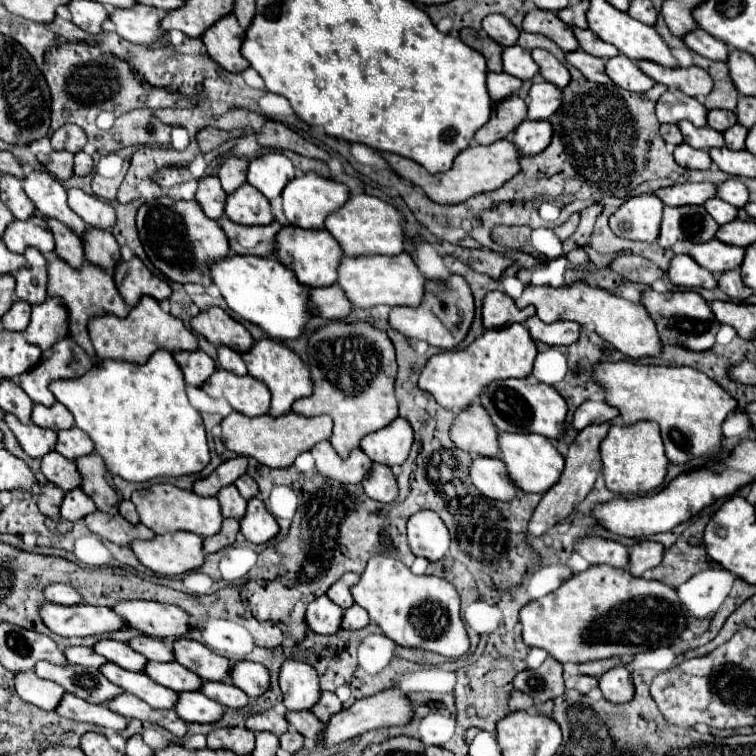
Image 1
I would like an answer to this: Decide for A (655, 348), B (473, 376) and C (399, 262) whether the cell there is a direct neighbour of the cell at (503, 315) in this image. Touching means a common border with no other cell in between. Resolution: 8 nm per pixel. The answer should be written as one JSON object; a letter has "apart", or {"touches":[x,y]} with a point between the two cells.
{"A":{"touches":[525,306]},"B":{"touches":[504,326]},"C":"apart"}

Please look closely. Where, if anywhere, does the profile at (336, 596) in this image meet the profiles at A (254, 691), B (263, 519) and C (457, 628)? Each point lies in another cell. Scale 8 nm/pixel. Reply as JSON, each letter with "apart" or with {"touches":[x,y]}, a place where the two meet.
{"A":"apart","B":"apart","C":{"touches":[351,590]}}

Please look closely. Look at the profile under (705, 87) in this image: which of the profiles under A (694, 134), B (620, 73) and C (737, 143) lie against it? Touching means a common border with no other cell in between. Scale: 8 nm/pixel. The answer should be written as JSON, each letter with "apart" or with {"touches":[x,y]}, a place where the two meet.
{"A":"apart","B":{"touches":[644,72]},"C":"apart"}

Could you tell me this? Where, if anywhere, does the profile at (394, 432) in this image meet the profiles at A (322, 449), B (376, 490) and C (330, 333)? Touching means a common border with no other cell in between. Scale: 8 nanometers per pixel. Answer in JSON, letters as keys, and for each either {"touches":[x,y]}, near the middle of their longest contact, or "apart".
{"A":{"touches":[366,454]},"B":{"touches":[385,464]},"C":{"touches":[376,430]}}

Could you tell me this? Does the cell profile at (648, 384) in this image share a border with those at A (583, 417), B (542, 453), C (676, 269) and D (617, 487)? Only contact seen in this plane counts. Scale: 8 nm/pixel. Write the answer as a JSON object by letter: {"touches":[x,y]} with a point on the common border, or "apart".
{"A":{"touches":[613,406]},"B":"apart","C":"apart","D":{"touches":[659,433]}}

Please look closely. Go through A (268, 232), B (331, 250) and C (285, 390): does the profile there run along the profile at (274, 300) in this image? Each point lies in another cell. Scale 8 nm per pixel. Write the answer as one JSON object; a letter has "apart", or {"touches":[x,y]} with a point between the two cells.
{"A":{"touches":[250,254]},"B":{"touches":[291,271]},"C":{"touches":[275,338]}}

